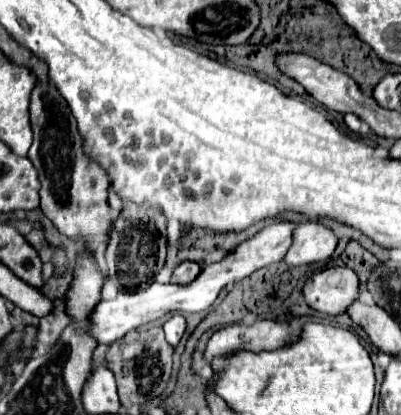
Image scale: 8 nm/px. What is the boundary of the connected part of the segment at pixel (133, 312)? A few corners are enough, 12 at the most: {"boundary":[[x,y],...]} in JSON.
{"boundary":[[276,221],[188,285],[152,283],[94,309],[112,343],[168,313],[200,313],[222,287],[280,263],[294,221]]}

